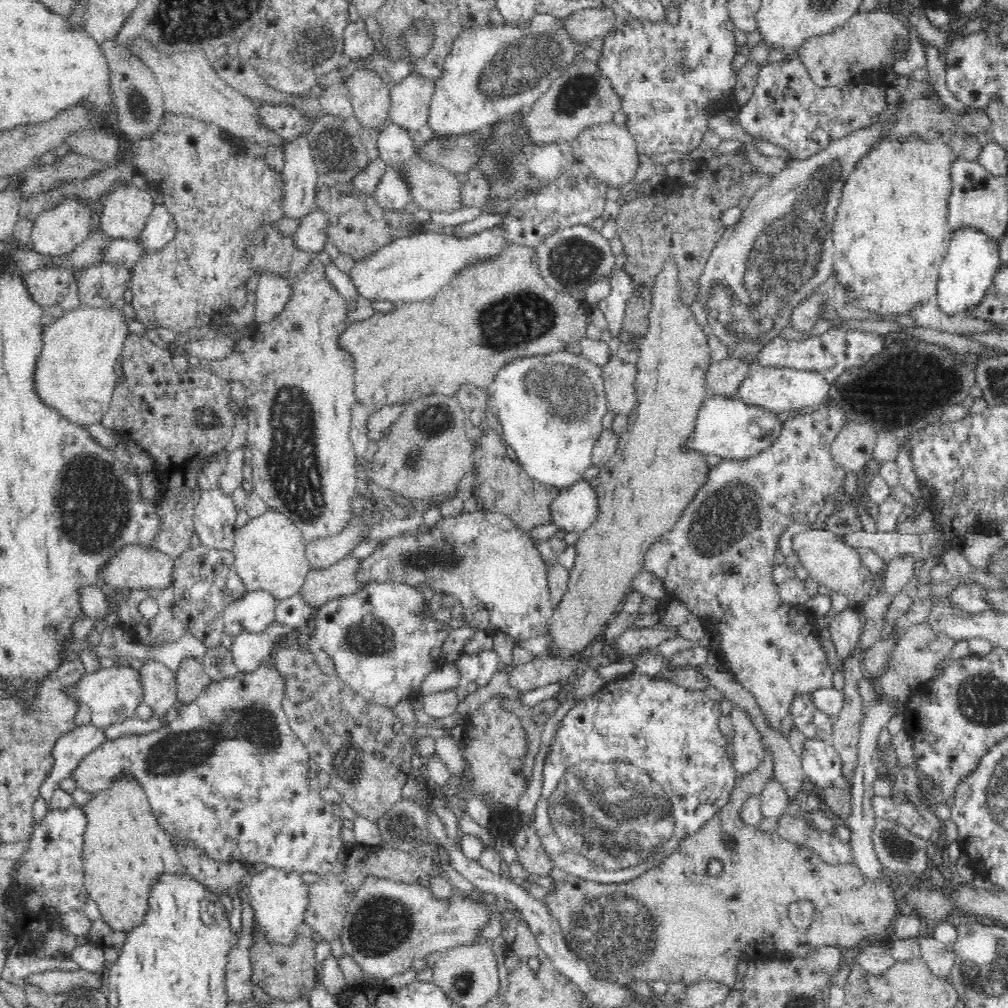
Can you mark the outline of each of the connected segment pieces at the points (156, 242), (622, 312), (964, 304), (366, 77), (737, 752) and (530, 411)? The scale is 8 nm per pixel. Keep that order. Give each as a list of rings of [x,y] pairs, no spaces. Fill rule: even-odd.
[[[155,204],[146,226],[136,241],[146,254],[151,254],[168,245],[168,241],[172,241],[175,234],[176,223],[172,219],[172,214],[164,205]]]
[[[616,270],[610,276],[610,296],[598,302],[608,322],[607,329],[612,338],[620,338],[624,331],[624,320],[630,300],[635,296],[637,284],[628,271]]]
[[[974,230],[954,233],[947,248],[947,254],[937,270],[938,284],[933,302],[946,315],[969,314],[983,304],[988,290],[992,287],[999,267],[999,246],[986,235]]]
[[[358,68],[346,78],[345,83],[352,101],[353,114],[364,129],[382,128],[388,123],[390,82],[378,71]]]
[[[735,706],[729,715],[734,726],[734,732],[729,740],[732,742],[734,758],[736,758],[732,760],[732,765],[736,772],[736,779],[746,779],[760,766],[764,758],[765,746],[745,708]]]
[[[560,352],[554,356],[520,358],[520,360],[508,362],[494,374],[489,391],[494,396],[496,413],[502,424],[502,438],[515,451],[520,464],[532,479],[560,490],[584,478],[584,472],[592,465],[591,449],[602,430],[602,416],[605,414],[600,414],[600,398],[604,398],[607,410],[602,367],[584,359],[582,354],[575,355],[566,352]],[[554,366],[578,368],[588,376],[596,394],[596,404],[584,414],[582,420],[564,422],[562,418],[550,416],[548,412],[544,412],[542,398],[530,394],[528,390],[530,378],[536,376],[536,372],[544,372],[544,368],[554,368]]]

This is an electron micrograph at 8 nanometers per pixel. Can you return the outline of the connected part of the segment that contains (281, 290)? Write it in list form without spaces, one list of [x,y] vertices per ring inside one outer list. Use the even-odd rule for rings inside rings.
[[[266,273],[258,280],[256,302],[254,302],[254,324],[267,324],[277,314],[282,312],[288,298],[292,296],[290,283],[275,274]]]

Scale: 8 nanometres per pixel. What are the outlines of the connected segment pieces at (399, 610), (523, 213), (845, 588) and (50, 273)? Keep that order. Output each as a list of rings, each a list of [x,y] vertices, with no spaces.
[[[372,583],[354,594],[330,600],[314,612],[314,644],[326,653],[332,662],[334,673],[366,701],[392,708],[398,702],[420,694],[422,679],[445,662],[441,653],[451,627],[447,619],[439,615],[430,616],[422,593],[407,584]]]
[[[581,161],[573,162],[550,186],[541,188],[534,196],[520,198],[512,204],[502,226],[507,230],[507,240],[512,244],[534,247],[556,230],[576,224],[592,224],[602,217],[609,184],[597,178]]]
[[[814,527],[809,530],[793,534],[790,538],[793,554],[798,556],[802,566],[806,568],[818,584],[824,584],[830,591],[840,591],[850,599],[850,606],[854,602],[867,599],[879,584],[881,575],[872,574],[861,561],[856,548],[848,546],[824,527]]]
[[[65,266],[42,267],[26,272],[24,279],[34,301],[44,308],[58,304],[66,312],[81,306],[74,271]]]

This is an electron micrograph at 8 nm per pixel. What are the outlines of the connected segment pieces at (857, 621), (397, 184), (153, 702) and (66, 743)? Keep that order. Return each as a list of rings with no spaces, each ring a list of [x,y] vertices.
[[[841,608],[830,622],[829,631],[836,646],[839,662],[845,662],[852,652],[860,649],[859,639],[863,632],[863,617],[849,608]]]
[[[389,167],[381,176],[371,196],[382,210],[407,210],[413,202],[407,184],[394,167]]]
[[[152,658],[144,660],[137,671],[143,702],[156,716],[166,716],[178,700],[175,671]]]
[[[93,725],[77,726],[74,730],[68,730],[66,734],[58,736],[51,750],[54,758],[53,770],[41,785],[40,796],[49,799],[56,786],[70,778],[78,762],[106,741],[105,729],[98,729]]]

